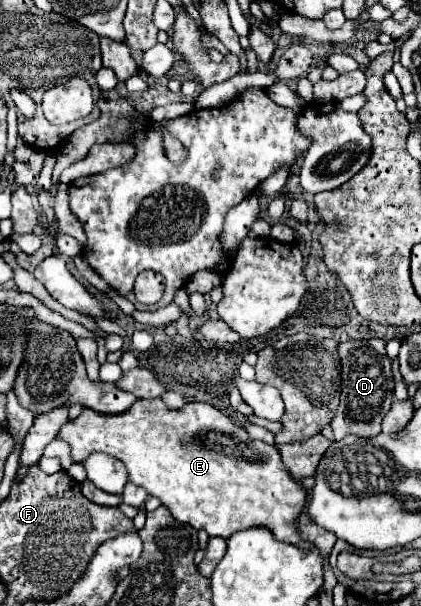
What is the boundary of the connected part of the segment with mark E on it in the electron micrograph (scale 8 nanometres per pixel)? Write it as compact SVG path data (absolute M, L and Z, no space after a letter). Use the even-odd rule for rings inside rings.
M137 399L129 411L119 415L83 409L79 417L67 419L57 433L57 439L71 447L71 459L75 463L85 461L91 453L107 453L117 457L127 467L131 483L161 499L179 523L189 523L195 529L207 529L209 537L217 535L227 539L239 529L265 525L279 541L301 545L305 549L311 547L311 543L303 541L295 529L295 519L305 507L307 491L287 473L277 447L251 439L241 425L233 423L223 411L209 403L185 403L183 409L169 409L161 399Z

